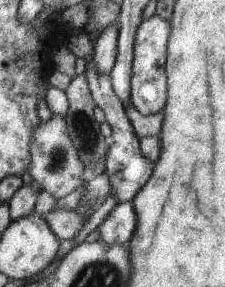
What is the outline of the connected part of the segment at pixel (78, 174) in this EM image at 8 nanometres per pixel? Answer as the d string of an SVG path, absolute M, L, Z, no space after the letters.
M51 114L46 121L37 122L29 138L29 166L27 172L32 180L39 183L40 191L49 192L55 199L71 194L77 186L88 179L87 170L83 166L77 152L67 136L65 116Z

